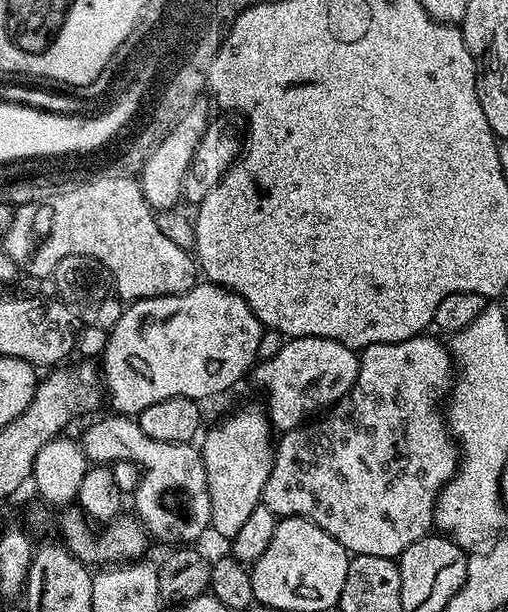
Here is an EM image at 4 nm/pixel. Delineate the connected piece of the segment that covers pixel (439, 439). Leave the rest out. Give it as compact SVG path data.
M426 337L409 338L403 342L372 344L360 351L356 380L349 392L329 407L317 420L298 426L295 430L285 431L277 439L272 472L268 476L268 484L264 484L261 505L267 506L279 518L307 518L309 522L324 528L324 532L328 532L328 536L332 536L332 540L339 542L351 555L384 556L398 560L409 546L416 544L416 540L425 538L431 533L434 526L434 501L438 499L438 493L446 487L448 480L458 471L460 451L440 409L440 403L449 395L450 388L454 385L456 373L454 359L451 358L445 341L437 342L434 338Z

